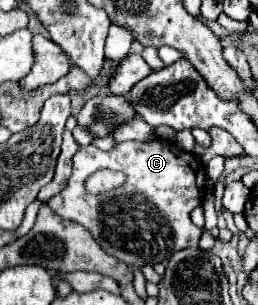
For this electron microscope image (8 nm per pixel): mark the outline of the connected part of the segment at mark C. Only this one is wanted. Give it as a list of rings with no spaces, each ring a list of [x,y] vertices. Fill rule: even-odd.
[[[153,139],[147,143],[117,143],[111,151],[87,145],[81,147],[73,159],[73,173],[67,187],[49,199],[47,205],[59,217],[83,225],[109,255],[127,265],[143,267],[145,263],[165,263],[173,253],[185,247],[197,247],[203,229],[191,221],[189,213],[203,201],[205,167],[195,155],[183,151],[171,141]],[[101,167],[123,171],[127,177],[125,185],[119,187],[119,191],[105,195],[85,193],[85,177]]]

